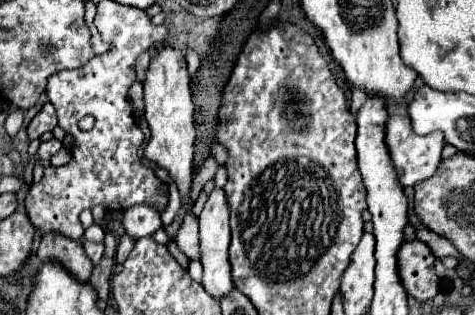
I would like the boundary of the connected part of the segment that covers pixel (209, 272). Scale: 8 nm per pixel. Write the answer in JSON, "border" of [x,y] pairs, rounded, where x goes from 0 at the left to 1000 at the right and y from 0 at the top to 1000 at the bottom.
{"border":[[[448,597],[440,616],[440,635],[432,641],[423,679],[419,679],[419,749],[423,749],[423,838],[427,838],[427,914],[448,940],[465,946],[482,933],[491,914],[486,863],[482,863],[482,825],[478,825],[478,794],[482,794],[482,673],[478,660],[478,610],[469,597]]]}

